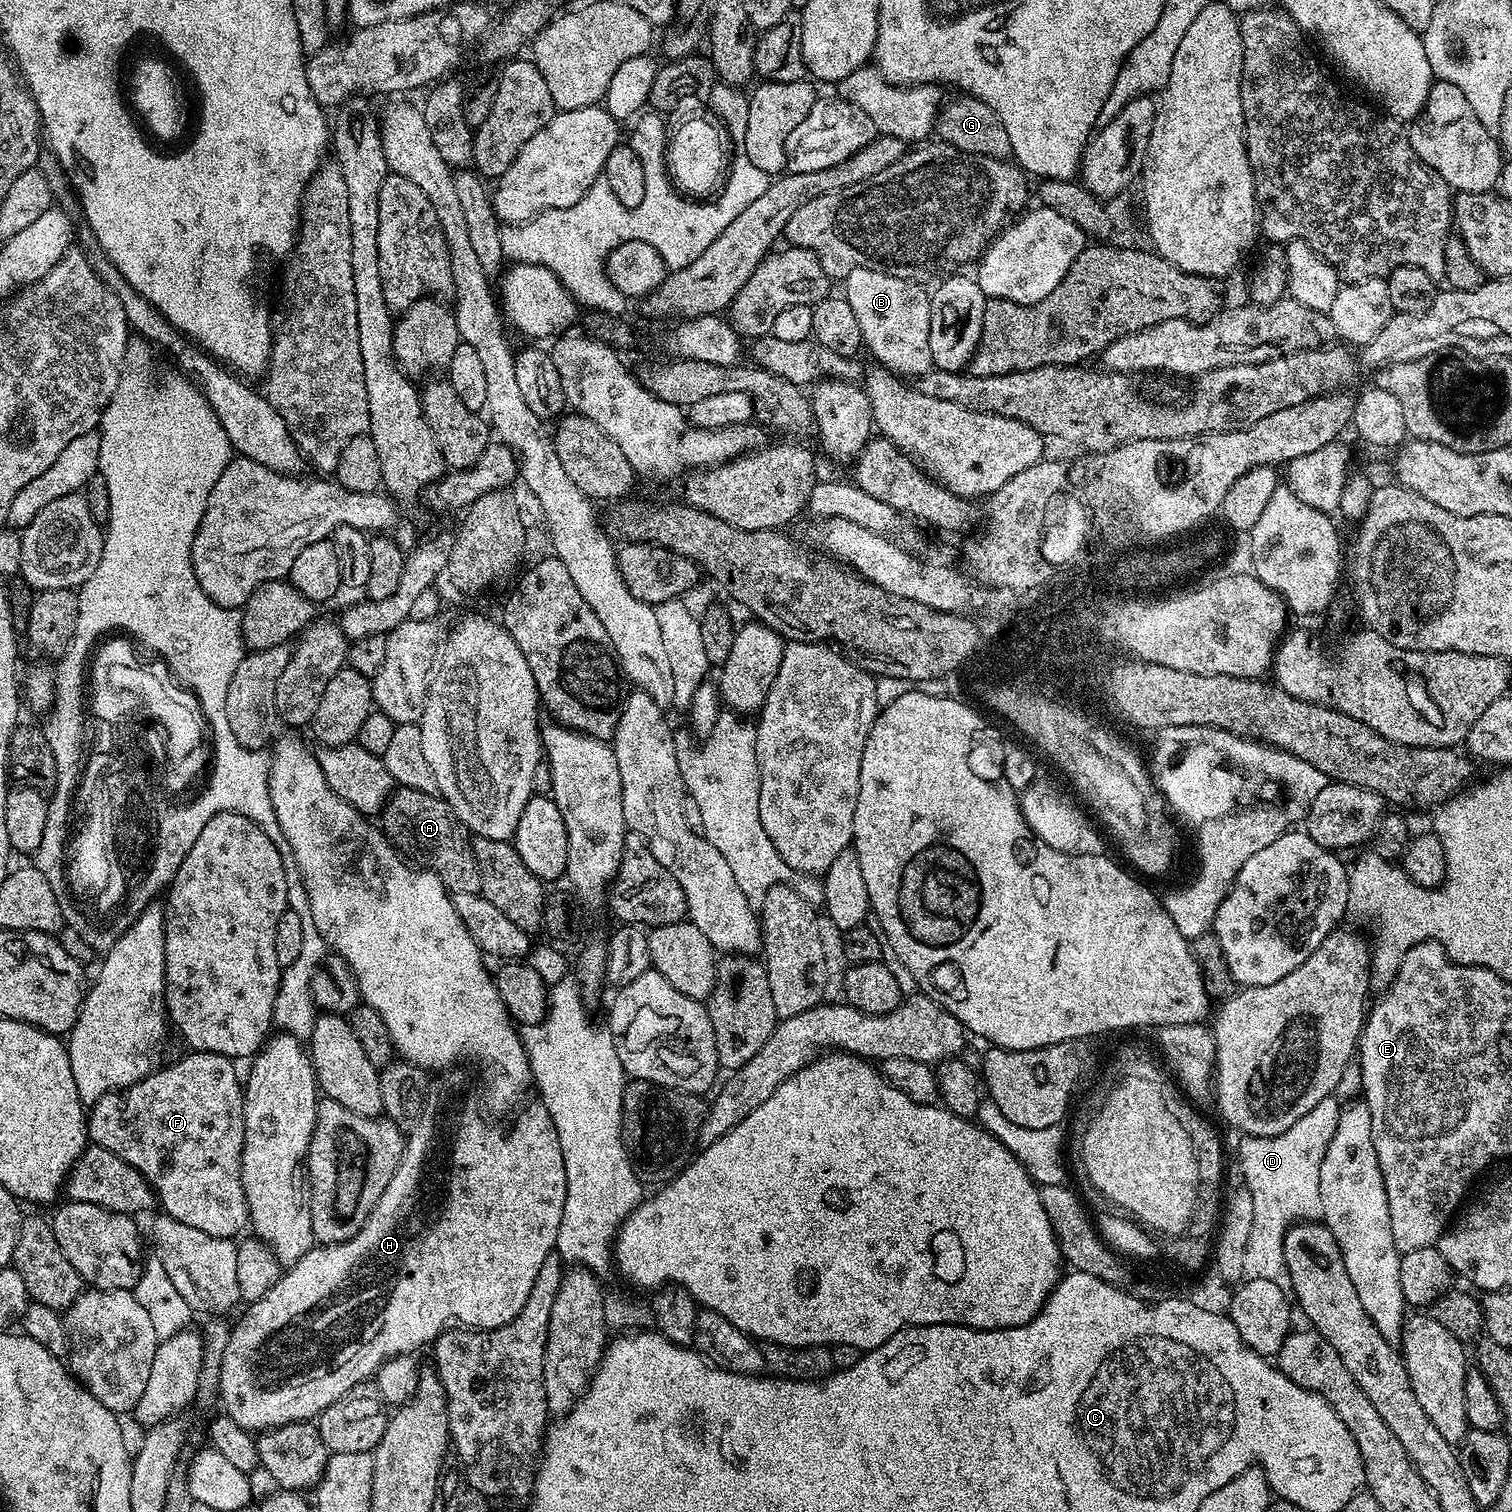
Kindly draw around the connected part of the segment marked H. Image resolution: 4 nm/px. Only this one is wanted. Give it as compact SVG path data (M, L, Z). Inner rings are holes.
M456 1066L451 1070L441 1071L437 1075L440 1077L437 1080L435 1077L429 1083L428 1092L424 1095L422 1114L412 1125L404 1141L404 1153L398 1170L394 1170L390 1186L382 1190L382 1198L378 1198L362 1230L358 1230L354 1238L341 1244L313 1246L306 1255L298 1258L296 1264L281 1274L278 1282L274 1282L274 1286L270 1286L270 1290L266 1290L262 1298L251 1301L245 1307L248 1309L237 1324L231 1325L230 1342L222 1358L218 1400L222 1408L224 1404L223 1411L246 1431L263 1434L270 1428L315 1421L326 1410L326 1406L338 1402L338 1398L342 1398L346 1390L350 1390L356 1384L371 1381L385 1360L419 1353L419 1348L424 1348L427 1344L429 1347L449 1325L463 1326L468 1330L497 1328L510 1322L520 1313L522 1306L526 1306L530 1290L534 1290L534 1282L542 1270L542 1262L546 1262L548 1255L555 1249L558 1226L562 1226L562 1210L566 1206L566 1166L562 1162L558 1130L546 1106L539 1102L525 1103L515 1113L517 1116L512 1128L506 1129L505 1132L492 1124L487 1124L480 1113L478 1088L472 1085L471 1078L463 1070L465 1071L463 1067Z

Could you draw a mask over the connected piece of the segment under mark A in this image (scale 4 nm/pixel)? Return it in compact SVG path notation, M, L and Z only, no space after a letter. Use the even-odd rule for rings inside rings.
M397 787L384 805L383 820L382 831L397 852L408 854L408 851L412 851L424 863L421 865L425 869L436 873L436 877L448 887L449 893L479 893L480 875L470 833L443 798L431 796L422 790Z

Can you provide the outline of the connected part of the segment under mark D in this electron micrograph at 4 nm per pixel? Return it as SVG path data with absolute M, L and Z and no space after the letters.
M1335 1095L1327 1096L1310 1110L1310 1114L1302 1114L1290 1130L1277 1136L1244 1136L1241 1139L1242 1184L1250 1190L1250 1198L1254 1198L1254 1226L1250 1230L1250 1242L1246 1242L1246 1258L1242 1261L1244 1280L1266 1278L1266 1282L1274 1282L1274 1286L1291 1289L1284 1239L1293 1224L1316 1222L1322 1217L1318 1178L1322 1174L1326 1146L1330 1146L1330 1138L1334 1138L1334 1129L1338 1126L1341 1107Z

